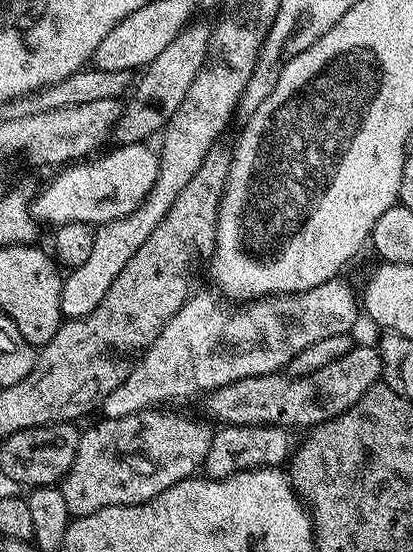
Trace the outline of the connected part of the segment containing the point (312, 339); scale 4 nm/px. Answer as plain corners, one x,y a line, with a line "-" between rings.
336,276
331,278
325,284
317,284
313,288
309,288
303,292
296,294
267,294
264,298
253,298
242,303
243,307
239,308
235,304
226,302
226,297
223,297
218,291
205,290
203,292
196,291
192,293
186,302
184,302
181,309
178,310
165,324
165,327
158,333
157,338
150,345
150,347
143,352
142,357
135,362
135,366
130,370
129,376
126,380
118,385
105,398
101,404
101,412
107,418
120,418
121,416
138,414
142,410
152,409
175,400
177,398
185,398
193,394
207,394
215,390
217,387
224,387
225,384
235,383
237,380
248,378
249,376
261,376
262,374
277,374
280,373
286,366
291,363
293,356
297,356
297,352
301,352
301,348
309,348
309,344
317,344
317,340
325,340
325,336
337,336
338,334
345,334
354,331
355,321
358,320
359,314
361,318
361,302
355,294
351,291
351,286
347,282
342,282
342,277

